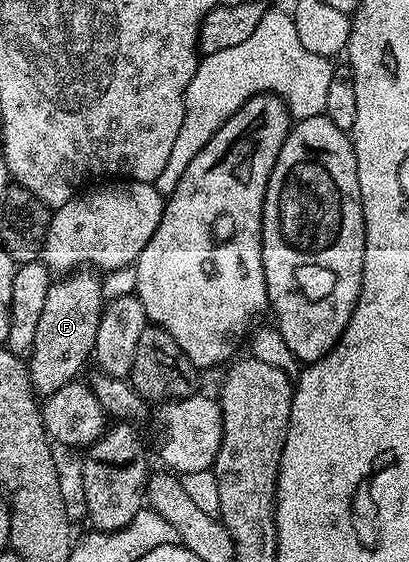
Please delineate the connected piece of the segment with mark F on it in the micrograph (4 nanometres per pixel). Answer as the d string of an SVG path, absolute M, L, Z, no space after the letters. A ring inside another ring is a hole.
M78 268L52 283L47 292L47 300L43 303L43 313L39 316L38 331L35 332L35 344L29 353L27 365L29 379L33 385L33 393L38 396L48 396L59 392L68 382L74 381L77 374L93 358L95 348L95 336L99 332L99 320L101 312L106 305L106 295L101 295L101 282L96 278L98 275L89 268Z

